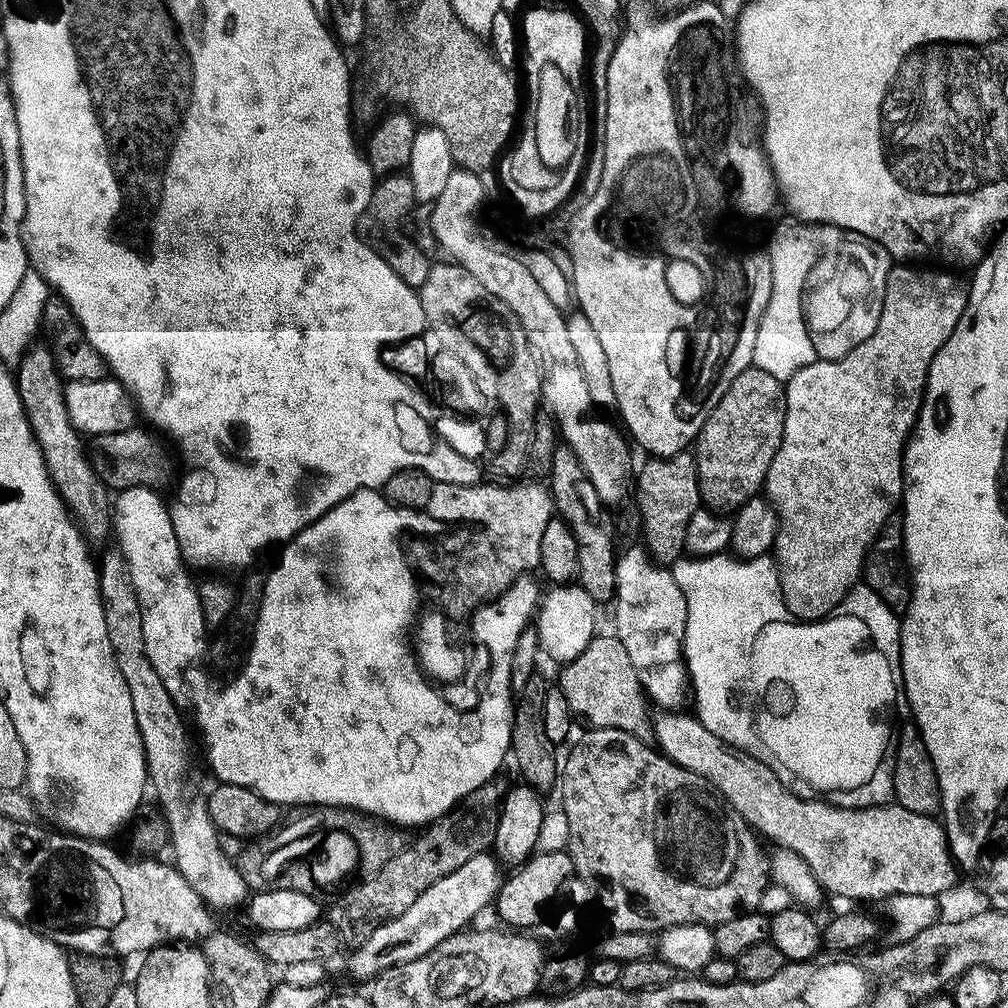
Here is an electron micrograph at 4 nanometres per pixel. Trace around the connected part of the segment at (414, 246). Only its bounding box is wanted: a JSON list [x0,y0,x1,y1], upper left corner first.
[370,174,433,290]

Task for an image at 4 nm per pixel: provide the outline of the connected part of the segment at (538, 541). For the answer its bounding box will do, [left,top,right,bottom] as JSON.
[427,482,555,574]

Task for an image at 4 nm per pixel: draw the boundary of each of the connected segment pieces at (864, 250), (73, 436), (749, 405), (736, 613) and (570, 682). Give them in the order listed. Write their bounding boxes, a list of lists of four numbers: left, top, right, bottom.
[[804,230,894,360],[18,347,114,546],[694,366,787,514],[671,554,906,808],[558,635,654,742]]

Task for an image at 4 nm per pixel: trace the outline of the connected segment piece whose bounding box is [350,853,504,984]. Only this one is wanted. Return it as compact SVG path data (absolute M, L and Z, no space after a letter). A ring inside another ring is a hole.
M491 854L478 855L458 872L438 881L426 890L402 916L378 927L363 941L350 962L353 976L366 984L375 981L382 973L397 965L417 961L432 953L452 936L465 931L478 915L499 897L504 877L499 861Z

